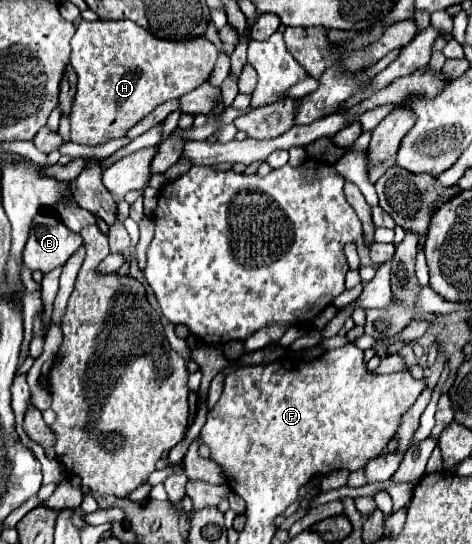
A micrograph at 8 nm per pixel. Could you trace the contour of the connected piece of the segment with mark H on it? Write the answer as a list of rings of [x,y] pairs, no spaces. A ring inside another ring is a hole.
[[[81,20],[75,36],[71,38],[71,66],[77,72],[77,94],[71,108],[71,142],[85,146],[99,146],[111,138],[121,138],[133,128],[139,120],[143,120],[149,112],[153,112],[159,104],[181,98],[183,94],[195,90],[203,82],[209,80],[209,74],[217,60],[217,48],[207,38],[187,40],[187,42],[171,42],[159,40],[149,34],[145,28],[131,20]]]

